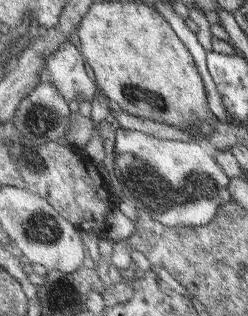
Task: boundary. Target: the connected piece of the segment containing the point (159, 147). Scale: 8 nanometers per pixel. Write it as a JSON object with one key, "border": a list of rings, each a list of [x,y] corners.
{"border":[[[116,126],[113,146],[113,170],[116,177],[115,180],[122,180],[122,178],[124,178],[124,176],[122,176],[122,170],[124,170],[122,166],[124,166],[124,164],[120,162],[120,156],[118,156],[118,154],[124,154],[122,160],[128,158],[128,154],[130,154],[132,160],[144,160],[146,166],[149,166],[154,172],[156,172],[158,178],[162,178],[164,182],[170,184],[170,188],[176,188],[178,174],[200,172],[200,174],[204,174],[206,178],[212,180],[214,190],[216,190],[216,196],[220,196],[220,198],[224,200],[224,203],[226,203],[226,200],[231,200],[230,196],[228,196],[228,192],[226,192],[228,178],[226,178],[225,172],[220,168],[216,160],[210,158],[207,147],[198,144],[196,141],[190,140],[180,142],[162,139],[138,131],[127,131]]]}

